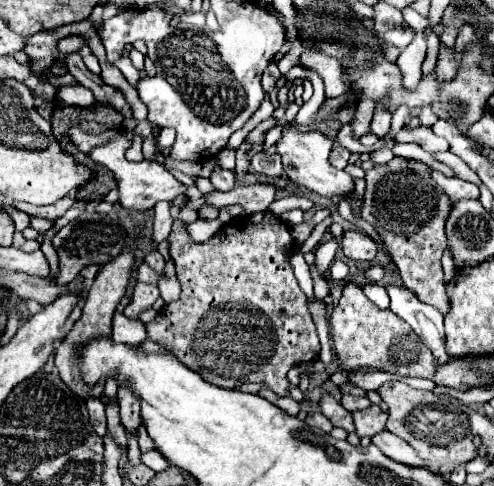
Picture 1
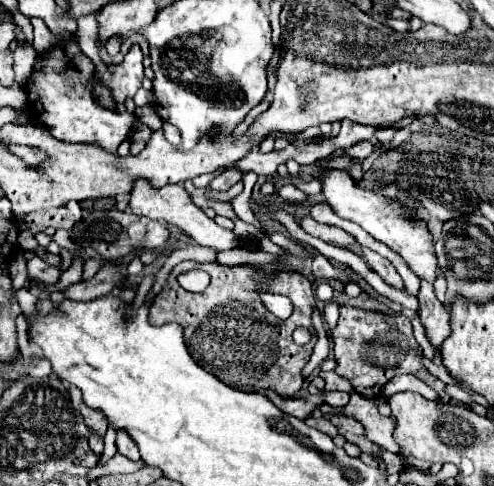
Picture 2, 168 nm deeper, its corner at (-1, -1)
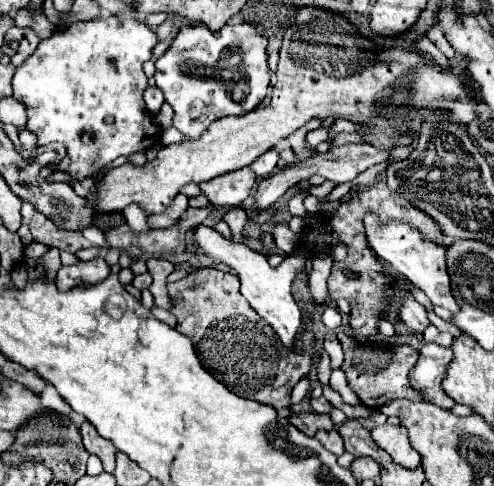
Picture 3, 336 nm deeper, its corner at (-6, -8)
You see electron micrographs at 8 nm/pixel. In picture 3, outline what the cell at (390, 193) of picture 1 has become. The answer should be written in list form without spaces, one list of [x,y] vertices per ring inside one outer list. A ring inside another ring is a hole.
[[[424,342],[416,366],[410,370],[410,382],[424,398],[440,408],[450,410],[456,402],[444,394],[440,382],[446,376],[446,366],[452,360],[452,348],[444,348],[436,342]]]

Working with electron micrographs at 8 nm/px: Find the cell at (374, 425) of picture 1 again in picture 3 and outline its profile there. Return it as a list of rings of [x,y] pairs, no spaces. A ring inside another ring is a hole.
[[[382,424],[370,430],[372,438],[376,444],[386,450],[392,460],[404,468],[418,468],[420,466],[420,456],[414,448],[410,448],[406,428],[402,426],[392,426],[392,424]]]

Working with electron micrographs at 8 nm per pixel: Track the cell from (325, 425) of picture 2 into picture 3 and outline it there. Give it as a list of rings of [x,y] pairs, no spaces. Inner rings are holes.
[[[332,428],[332,430],[318,430],[318,432],[316,432],[316,438],[318,438],[330,452],[334,452],[336,456],[340,456],[340,454],[344,452],[344,442],[342,442],[342,436],[338,434],[336,428]]]

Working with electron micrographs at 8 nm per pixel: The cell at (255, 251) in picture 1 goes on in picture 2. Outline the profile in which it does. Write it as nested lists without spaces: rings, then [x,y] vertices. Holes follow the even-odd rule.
[[[183,261],[173,267],[167,283],[157,293],[151,309],[149,321],[153,325],[163,325],[177,321],[185,329],[185,343],[191,357],[225,385],[239,391],[265,391],[273,389],[281,397],[295,397],[303,385],[301,369],[311,357],[317,343],[315,327],[311,321],[315,309],[315,295],[307,277],[299,273],[277,273],[275,277],[259,277],[255,281],[253,267],[237,265],[227,267],[221,263],[195,263]],[[189,269],[205,269],[211,275],[211,285],[203,293],[189,293],[177,283],[177,275]],[[253,287],[267,287],[271,293],[281,293],[289,297],[295,305],[289,321],[279,321],[273,317],[259,299]],[[297,327],[307,327],[313,339],[307,345],[295,345],[293,331]]]

